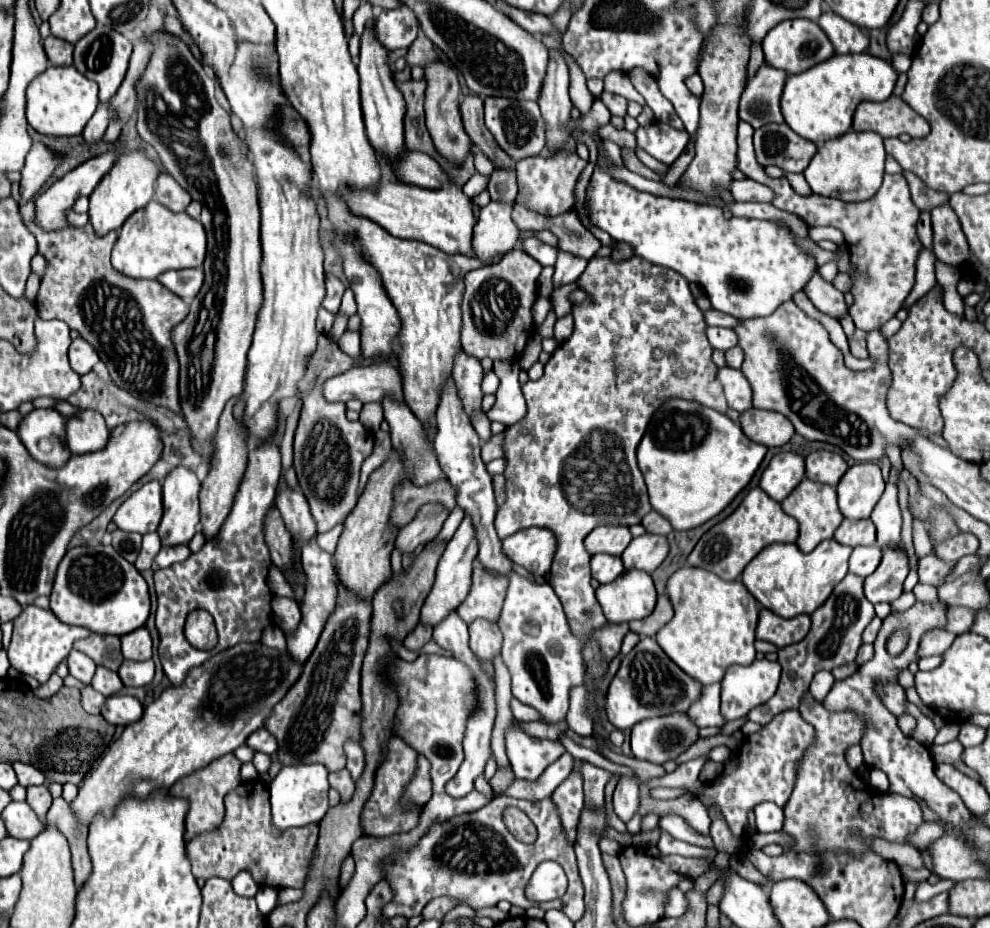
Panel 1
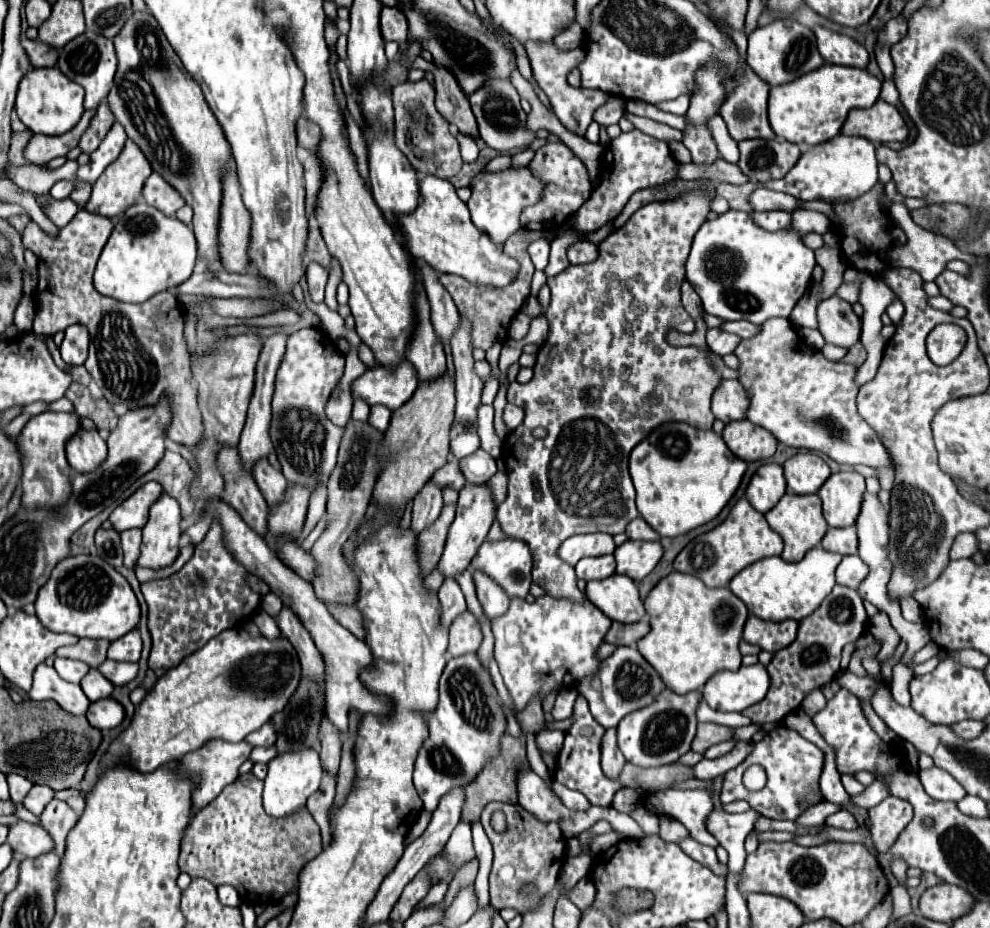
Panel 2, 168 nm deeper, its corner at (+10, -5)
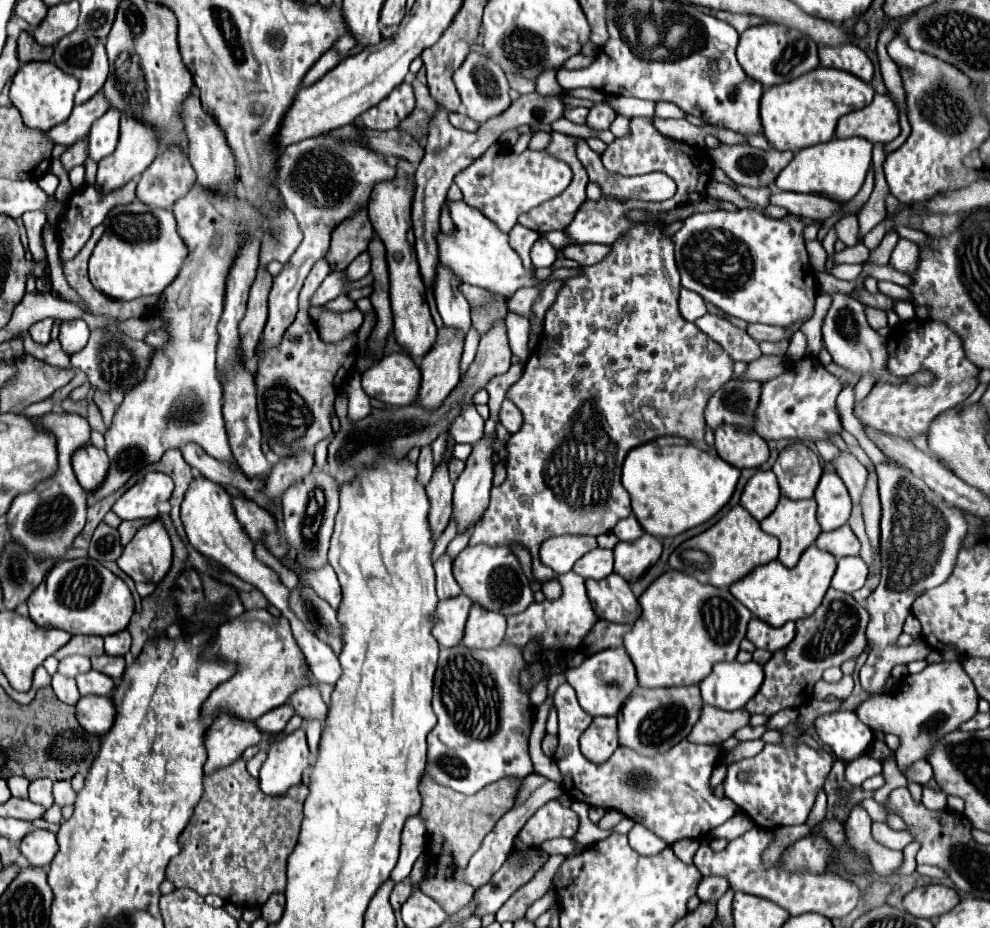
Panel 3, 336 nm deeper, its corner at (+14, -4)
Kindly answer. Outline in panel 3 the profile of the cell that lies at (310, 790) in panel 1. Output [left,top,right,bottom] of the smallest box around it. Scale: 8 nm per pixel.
[260,729,310,797]

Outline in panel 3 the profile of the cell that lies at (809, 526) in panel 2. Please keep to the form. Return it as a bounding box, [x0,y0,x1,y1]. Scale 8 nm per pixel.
[760,497,822,567]

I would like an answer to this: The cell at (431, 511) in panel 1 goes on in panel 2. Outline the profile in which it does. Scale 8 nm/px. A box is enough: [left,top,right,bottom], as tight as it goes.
[412,478,442,532]

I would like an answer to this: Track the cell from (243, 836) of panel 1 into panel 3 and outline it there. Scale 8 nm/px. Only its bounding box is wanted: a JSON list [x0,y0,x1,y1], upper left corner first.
[166,757,308,909]

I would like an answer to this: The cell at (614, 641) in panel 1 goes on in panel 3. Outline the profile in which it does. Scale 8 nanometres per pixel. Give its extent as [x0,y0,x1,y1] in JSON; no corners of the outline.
[504,571,598,653]

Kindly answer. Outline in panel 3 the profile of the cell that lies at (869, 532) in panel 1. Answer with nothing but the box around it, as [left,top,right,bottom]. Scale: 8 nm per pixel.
[816,525,860,559]

